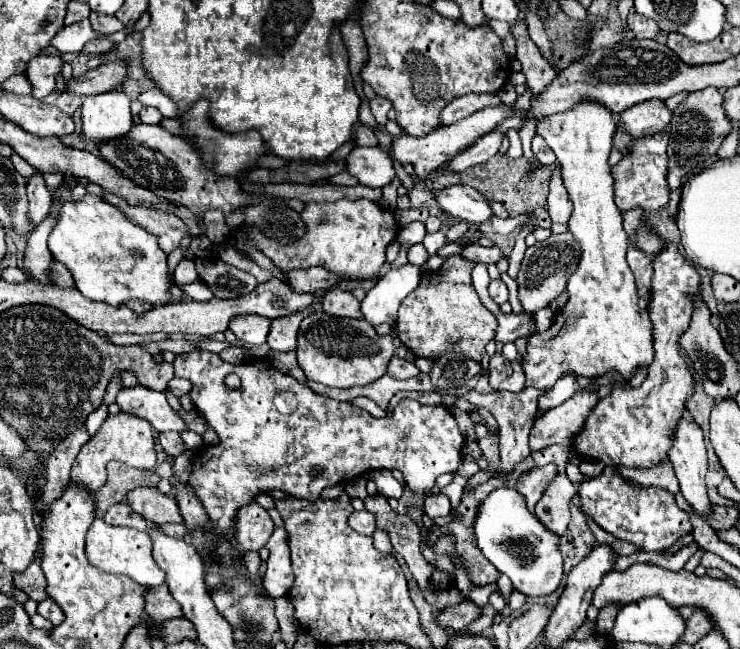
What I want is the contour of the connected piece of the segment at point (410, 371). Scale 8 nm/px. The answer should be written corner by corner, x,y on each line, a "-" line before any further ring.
394,355
394,357
390,359
388,371
386,371
386,375
394,377
394,379
410,379
410,377
414,377
414,375
418,375
418,373
420,373
420,371
418,371
418,367
416,367
414,363
404,361
404,359
400,359
398,355

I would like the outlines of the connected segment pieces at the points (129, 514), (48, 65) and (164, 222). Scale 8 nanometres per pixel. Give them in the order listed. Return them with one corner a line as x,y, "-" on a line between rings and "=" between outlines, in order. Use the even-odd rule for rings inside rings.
126,503
112,505
112,507
106,511
104,521
106,521
108,525
124,525
124,527
134,528
138,531
145,531
148,526
148,522
141,515
134,512
=
36,57
28,63
26,77
32,83
32,95
44,99
56,91
56,77
62,73
62,57
=
104,193
104,201
112,203
116,209
120,209
130,221
138,223
140,227
146,227
146,231
154,233
160,239
160,247
164,253
172,253
184,237
188,237
188,225
178,219
172,213
156,211
156,209
144,209
144,207
130,207
122,197

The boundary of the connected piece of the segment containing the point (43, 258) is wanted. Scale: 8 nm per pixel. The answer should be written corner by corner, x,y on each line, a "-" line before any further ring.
56,202
48,214
48,217
34,229
28,238
28,247
26,247
26,267
30,269
32,277
36,277
42,283
48,283
46,271
52,263
52,255
48,251
48,236
57,222
57,210
60,203

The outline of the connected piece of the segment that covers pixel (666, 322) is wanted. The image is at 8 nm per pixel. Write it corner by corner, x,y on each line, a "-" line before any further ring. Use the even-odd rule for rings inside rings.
668,245
664,247
664,251
656,257
654,261
654,277
652,277
652,301
648,307
652,325
654,325
654,363
648,369
646,379
642,381
640,387
632,387
632,385
618,385
618,383
610,383
610,395
600,399
598,405
590,411
586,425
582,429
582,433
574,439
574,451
578,455
584,455
588,459
596,459
596,461
604,461
606,465
614,463
614,465
626,465
626,467
656,467
668,453
670,447
670,433
674,431
674,425
678,423
678,419
684,415
686,409
686,401
692,395
694,389
694,379
686,367
686,361
680,357
680,349
678,349
678,337
684,333
684,329
690,323
690,315
692,315
692,303
688,301
688,293
698,293
698,285
700,285
700,277
696,273
696,269
678,253
676,245

